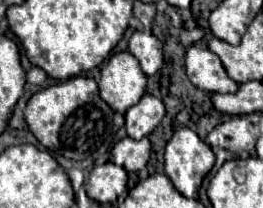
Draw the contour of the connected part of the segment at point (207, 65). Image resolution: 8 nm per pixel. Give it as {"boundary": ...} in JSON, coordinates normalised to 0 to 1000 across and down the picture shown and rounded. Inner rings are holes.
{"boundary":[[[726,216],[703,255],[703,351],[719,389],[787,447],[894,447],[901,399],[871,380],[833,274],[795,236]]]}

